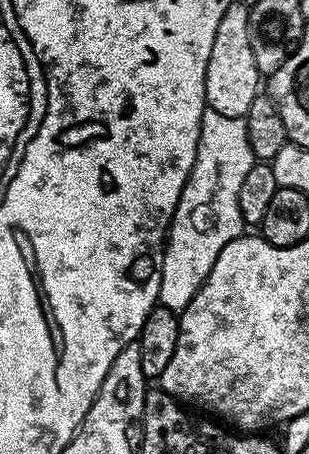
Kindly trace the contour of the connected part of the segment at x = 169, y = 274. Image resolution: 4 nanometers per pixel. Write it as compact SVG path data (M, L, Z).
M210 109L204 111L197 157L165 240L158 306L182 313L209 277L213 261L217 261L217 253L221 253L229 241L244 234L245 224L237 205L237 193L245 181L245 173L249 173L255 162L246 118L225 117Z

